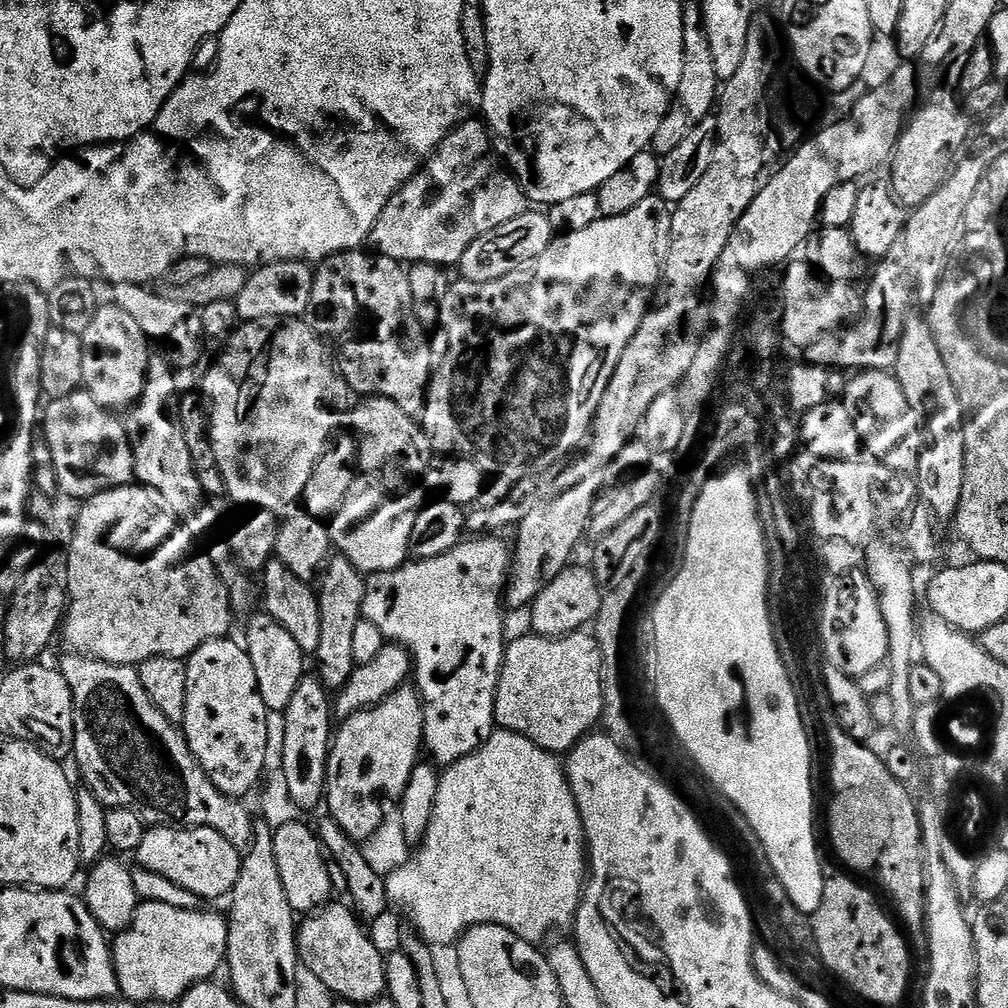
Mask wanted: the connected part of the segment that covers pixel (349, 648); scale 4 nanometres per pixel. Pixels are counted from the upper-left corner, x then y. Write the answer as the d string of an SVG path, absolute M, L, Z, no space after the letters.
M333 555L318 581L322 631L318 633L318 650L314 653L316 668L314 674L329 693L339 693L350 682L350 674L356 669L353 653L353 635L362 619L366 580L355 566L344 556Z

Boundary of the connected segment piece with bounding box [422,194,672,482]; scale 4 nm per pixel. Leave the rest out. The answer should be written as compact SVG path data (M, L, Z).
M651 194L624 214L595 220L586 226L586 230L557 235L552 244L546 246L542 254L538 254L538 258L526 262L526 266L518 266L518 270L514 270L514 274L506 274L506 278L494 278L494 282L470 282L460 278L457 284L456 281L449 283L446 298L440 300L440 321L430 340L432 376L428 380L428 401L424 404L422 417L424 433L430 438L433 449L440 454L467 456L489 477L505 476L513 482L530 474L538 474L538 470L556 468L567 452L575 453L589 439L598 402L602 402L602 394L606 394L606 386L618 366L618 358L622 358L622 350L626 350L630 338L638 334L638 326L642 326L642 318L653 303L672 237L671 225L672 208L660 195Z

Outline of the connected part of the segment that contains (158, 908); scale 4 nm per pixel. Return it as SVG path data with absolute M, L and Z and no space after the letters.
M140 902L136 905L136 913L132 919L132 924L115 937L112 949L112 965L116 968L117 982L120 984L119 995L125 1000L139 1002L139 1000L172 1000L179 1001L180 995L192 984L197 984L203 980L211 980L217 975L216 971L221 971L228 954L228 921L223 915L216 912L204 912L205 910L182 910L178 906L166 906L162 902Z

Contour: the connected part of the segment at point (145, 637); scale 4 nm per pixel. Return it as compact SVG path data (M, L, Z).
M143 486L111 488L83 501L79 508L80 513L76 516L76 529L73 530L72 541L68 544L68 580L66 576L68 606L62 625L62 640L64 636L64 644L68 647L69 653L91 656L94 660L111 664L139 666L155 656L169 656L184 660L191 656L194 650L198 650L198 646L211 640L225 639L231 633L228 631L232 628L234 613L228 597L228 588L221 582L220 575L217 574L208 555L203 551L192 552L193 537L184 531L180 521L164 507L163 503L149 489Z

